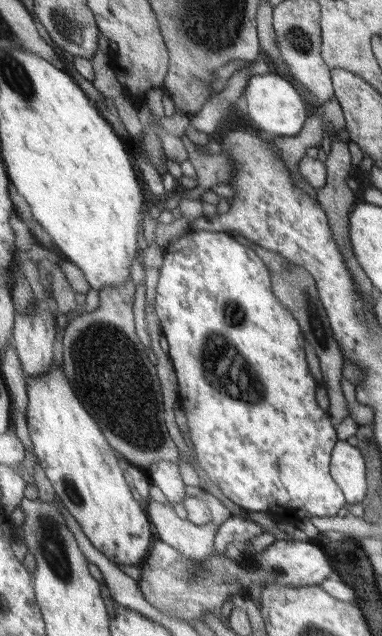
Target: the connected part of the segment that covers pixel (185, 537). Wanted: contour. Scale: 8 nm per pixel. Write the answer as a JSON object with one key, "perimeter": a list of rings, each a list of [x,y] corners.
{"perimeter":[[[150,498],[146,501],[148,506],[145,506],[145,510],[162,542],[168,543],[190,561],[203,561],[213,551],[212,541],[219,529],[217,524],[196,525],[180,519],[169,505]]]}

